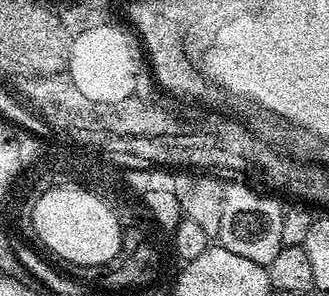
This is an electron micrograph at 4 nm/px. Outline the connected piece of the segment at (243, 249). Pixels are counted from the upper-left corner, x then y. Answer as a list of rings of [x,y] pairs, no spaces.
[[[240,180],[223,187],[221,198],[221,215],[218,219],[218,232],[215,237],[219,245],[230,252],[238,252],[238,256],[246,256],[246,260],[254,260],[258,265],[267,268],[270,260],[278,256],[284,238],[284,206],[279,197],[268,192],[261,192]]]

